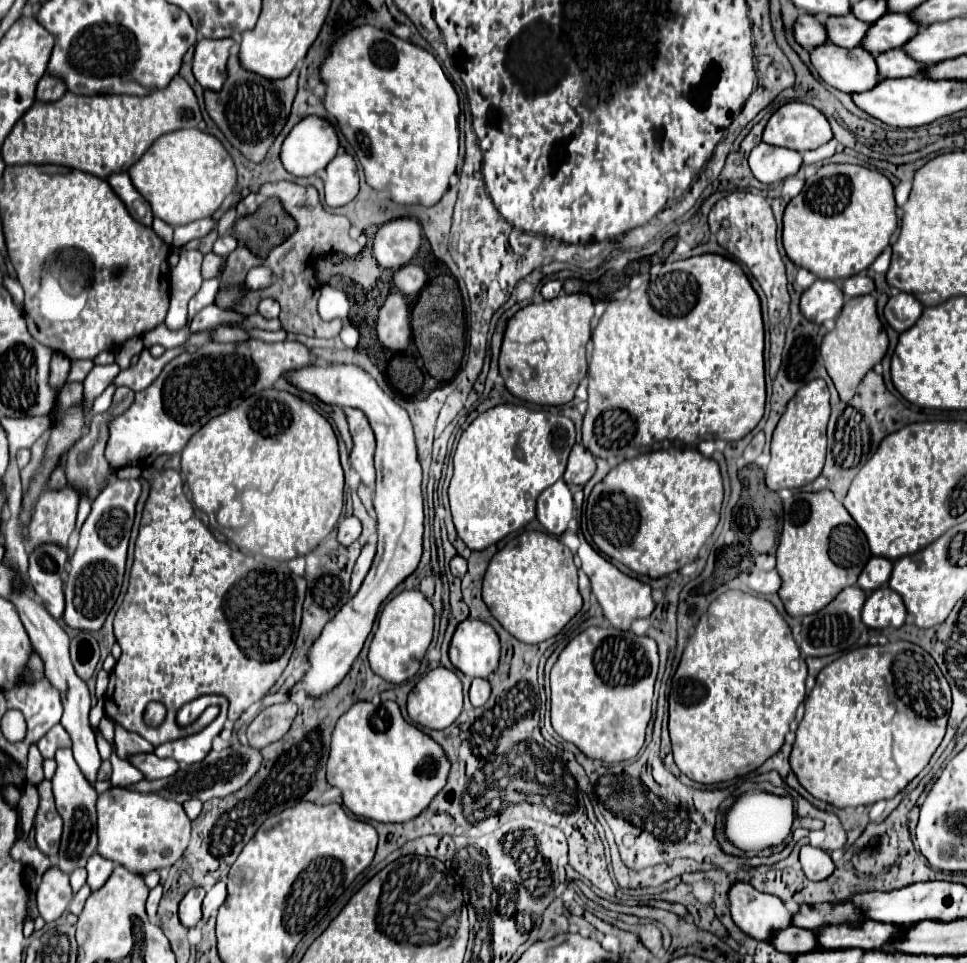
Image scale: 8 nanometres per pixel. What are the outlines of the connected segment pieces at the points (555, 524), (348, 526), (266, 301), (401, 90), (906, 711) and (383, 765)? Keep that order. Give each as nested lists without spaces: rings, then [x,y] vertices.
[[[557,480],[537,498],[537,520],[545,526],[549,534],[563,534],[573,514],[573,494],[563,480]]]
[[[347,516],[339,524],[339,542],[341,544],[351,544],[361,536],[361,522],[355,516]]]
[[[263,298],[263,300],[259,302],[257,312],[259,312],[263,318],[277,318],[277,316],[279,316],[279,304],[277,304],[273,298]]]
[[[367,26],[367,28],[355,28],[355,32],[347,32],[347,36],[343,36],[343,40],[339,40],[339,44],[335,44],[335,48],[330,50],[327,56],[327,112],[339,120],[339,126],[341,126],[347,142],[353,146],[355,154],[363,166],[365,180],[373,190],[387,190],[391,194],[391,200],[397,204],[421,204],[427,208],[435,206],[443,198],[443,192],[447,192],[447,188],[449,188],[449,176],[455,174],[459,164],[458,118],[461,109],[453,84],[447,80],[447,76],[441,70],[441,64],[437,62],[437,58],[433,54],[429,54],[427,50],[423,50],[411,42],[405,42],[393,34],[387,34],[379,28]]]
[[[897,640],[897,642],[887,642],[883,646],[863,646],[863,648],[851,650],[847,654],[843,654],[841,658],[837,658],[835,662],[827,664],[819,672],[817,684],[815,684],[815,688],[811,690],[811,694],[805,702],[805,716],[799,722],[799,728],[797,728],[797,740],[793,744],[793,752],[791,752],[791,758],[789,758],[791,768],[797,774],[801,786],[807,792],[811,792],[815,798],[819,798],[819,800],[823,800],[831,806],[837,806],[837,808],[855,808],[855,806],[861,806],[861,804],[869,806],[869,804],[875,804],[879,800],[893,798],[929,764],[933,752],[937,750],[937,746],[941,744],[941,740],[945,736],[949,710],[951,710],[951,688],[947,686],[937,662],[921,646]]]
[[[371,702],[353,704],[337,722],[331,738],[331,754],[327,760],[327,782],[341,790],[343,804],[355,814],[377,822],[409,822],[417,818],[431,800],[447,784],[451,762],[439,744],[421,732],[417,726],[409,724],[397,706],[397,702],[381,702],[373,706]]]

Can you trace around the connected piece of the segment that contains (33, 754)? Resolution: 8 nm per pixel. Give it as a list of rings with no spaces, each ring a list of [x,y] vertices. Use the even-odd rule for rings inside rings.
[[[33,744],[28,752],[26,779],[32,784],[38,785],[43,779],[42,763],[44,759],[39,752],[37,744]]]

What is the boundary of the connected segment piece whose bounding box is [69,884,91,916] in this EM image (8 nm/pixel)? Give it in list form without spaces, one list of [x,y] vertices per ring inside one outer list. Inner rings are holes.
[[[87,884],[73,896],[73,902],[71,902],[71,906],[69,906],[69,912],[71,914],[75,914],[75,916],[79,916],[81,914],[81,910],[83,910],[83,904],[85,904],[85,900],[87,900],[87,896],[91,894],[91,890],[87,888]]]

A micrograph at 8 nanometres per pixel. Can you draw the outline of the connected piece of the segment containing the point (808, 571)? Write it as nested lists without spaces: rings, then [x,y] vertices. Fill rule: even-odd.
[[[831,490],[795,492],[783,506],[785,520],[777,548],[777,572],[783,580],[779,596],[789,616],[807,616],[823,610],[843,588],[857,582],[871,550],[865,534]]]

